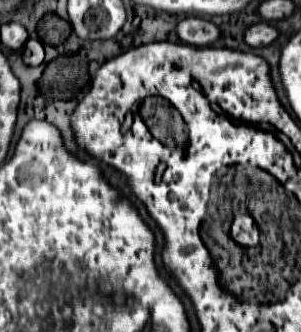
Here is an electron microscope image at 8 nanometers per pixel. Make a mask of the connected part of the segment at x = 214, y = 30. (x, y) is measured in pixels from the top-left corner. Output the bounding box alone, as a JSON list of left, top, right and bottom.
[177,17,221,47]

